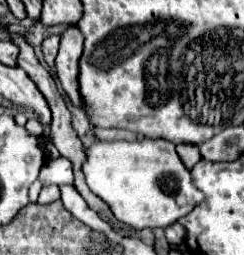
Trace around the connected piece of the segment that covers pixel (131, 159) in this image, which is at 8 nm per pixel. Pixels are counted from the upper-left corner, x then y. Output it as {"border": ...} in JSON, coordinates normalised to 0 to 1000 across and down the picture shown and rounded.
{"border":[[[594,541],[578,557],[512,557],[512,549],[398,557],[357,580],[357,627],[340,635],[340,675],[348,675],[348,706],[357,706],[357,729],[373,737],[373,753],[398,761],[422,792],[439,792],[439,808],[455,816],[455,831],[471,839],[471,855],[496,878],[520,878],[553,902],[684,894],[684,886],[717,878],[734,855],[750,855],[758,839],[775,839],[775,824],[791,824],[791,808],[807,808],[807,792],[840,784],[824,745],[807,745],[807,729],[791,729],[791,682],[742,635],[742,620],[717,588],[717,565],[693,549],[668,549],[668,541],[635,541],[635,549]]]}

